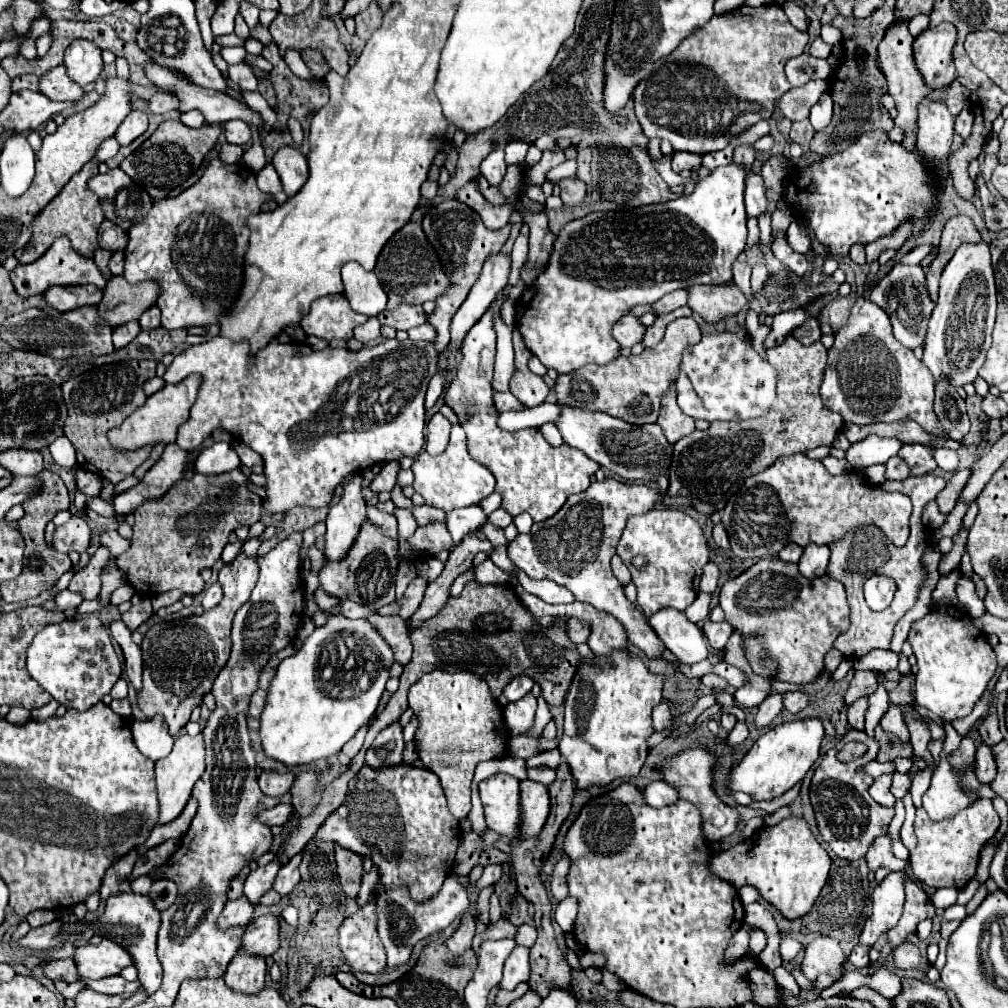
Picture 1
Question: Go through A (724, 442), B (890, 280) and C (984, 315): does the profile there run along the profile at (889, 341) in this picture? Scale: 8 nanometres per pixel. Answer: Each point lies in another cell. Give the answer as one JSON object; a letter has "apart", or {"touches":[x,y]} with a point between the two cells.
{"A":{"touches":[819,392]},"B":{"touches":[890,323]},"C":{"touches":[928,370]}}

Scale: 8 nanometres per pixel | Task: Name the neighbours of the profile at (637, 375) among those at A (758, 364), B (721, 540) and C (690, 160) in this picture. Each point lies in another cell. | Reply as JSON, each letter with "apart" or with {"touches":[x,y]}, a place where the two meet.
{"A":{"touches":[682,357]},"B":"apart","C":"apart"}

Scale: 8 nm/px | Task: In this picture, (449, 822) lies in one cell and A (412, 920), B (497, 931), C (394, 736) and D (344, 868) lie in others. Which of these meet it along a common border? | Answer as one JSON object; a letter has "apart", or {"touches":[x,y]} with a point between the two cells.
{"A":{"touches":[409,891]},"B":"apart","C":{"touches":[382,766]},"D":{"touches":[349,849]}}

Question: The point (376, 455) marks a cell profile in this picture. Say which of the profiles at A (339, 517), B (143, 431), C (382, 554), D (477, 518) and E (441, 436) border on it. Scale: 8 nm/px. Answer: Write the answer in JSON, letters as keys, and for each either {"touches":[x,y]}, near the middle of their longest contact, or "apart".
{"A":{"touches":[348,474]},"B":{"touches":[192,404]},"C":"apart","D":"apart","E":{"touches":[424,435]}}

